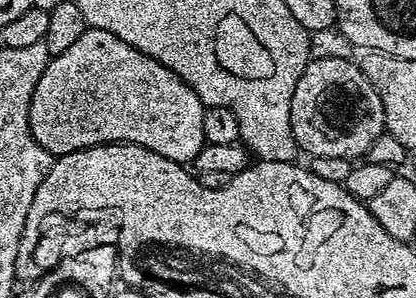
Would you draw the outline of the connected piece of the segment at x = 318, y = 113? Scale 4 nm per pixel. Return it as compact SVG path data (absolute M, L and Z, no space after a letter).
M312 58L308 60L305 70L297 78L297 86L293 90L291 129L296 145L302 151L304 148L308 157L345 158L355 162L366 157L374 140L385 132L383 107L379 101L377 90L367 81L365 74L354 59Z

